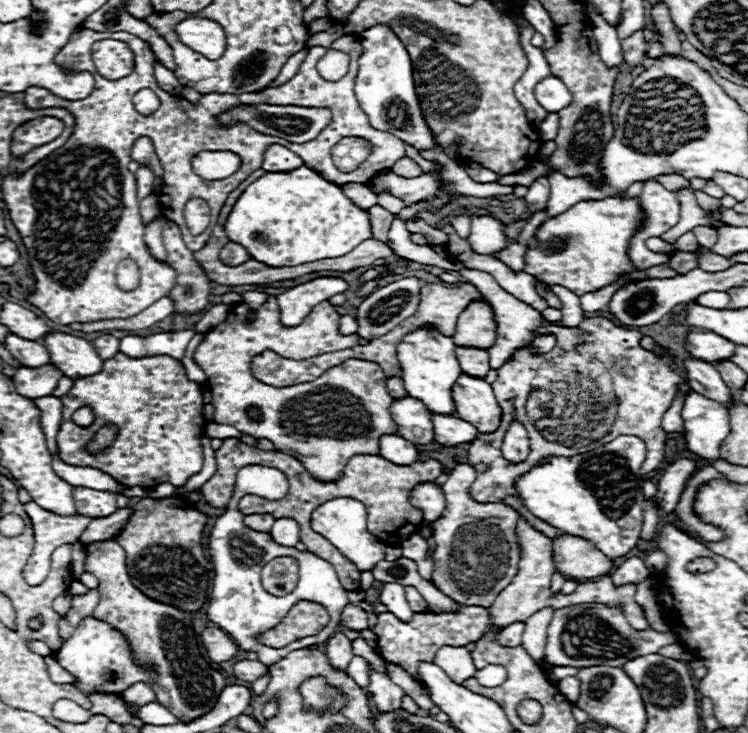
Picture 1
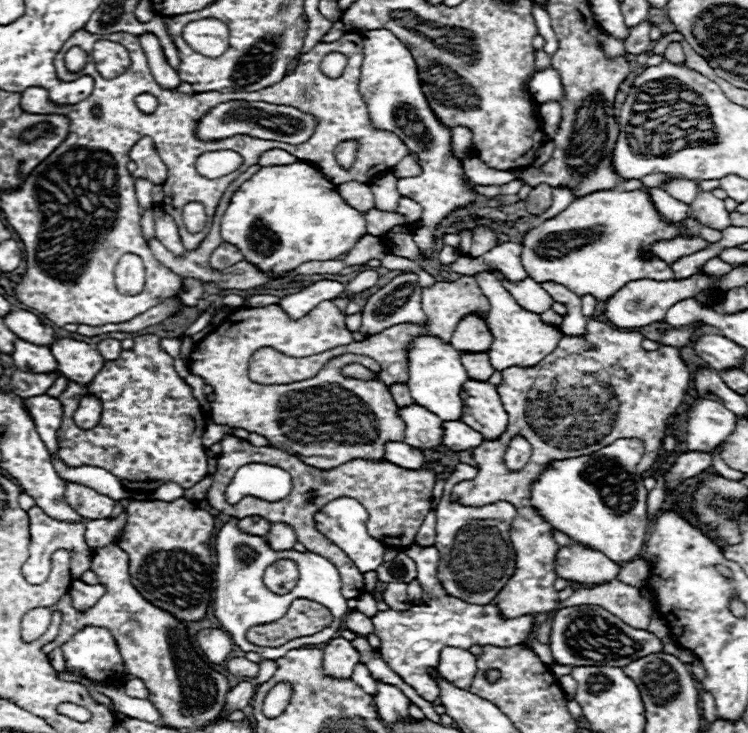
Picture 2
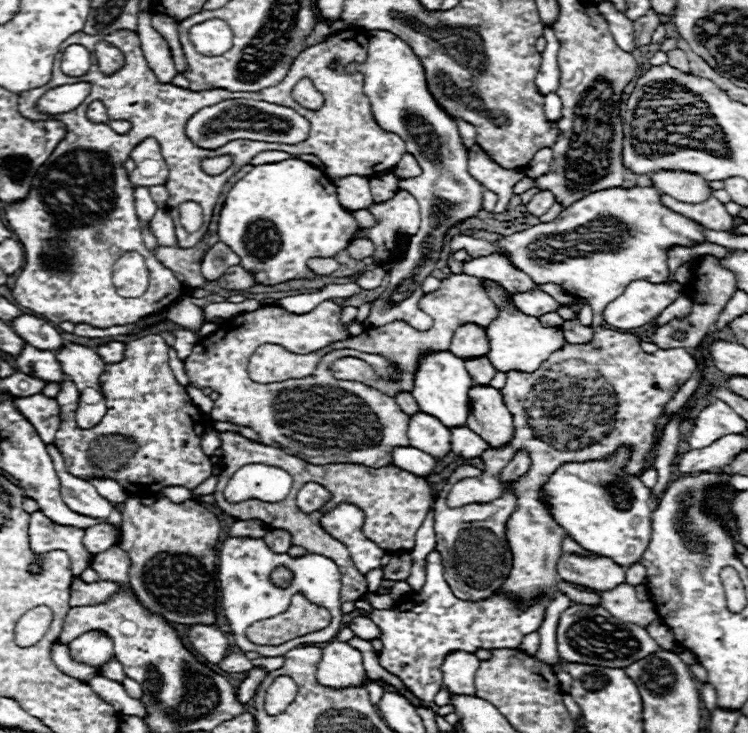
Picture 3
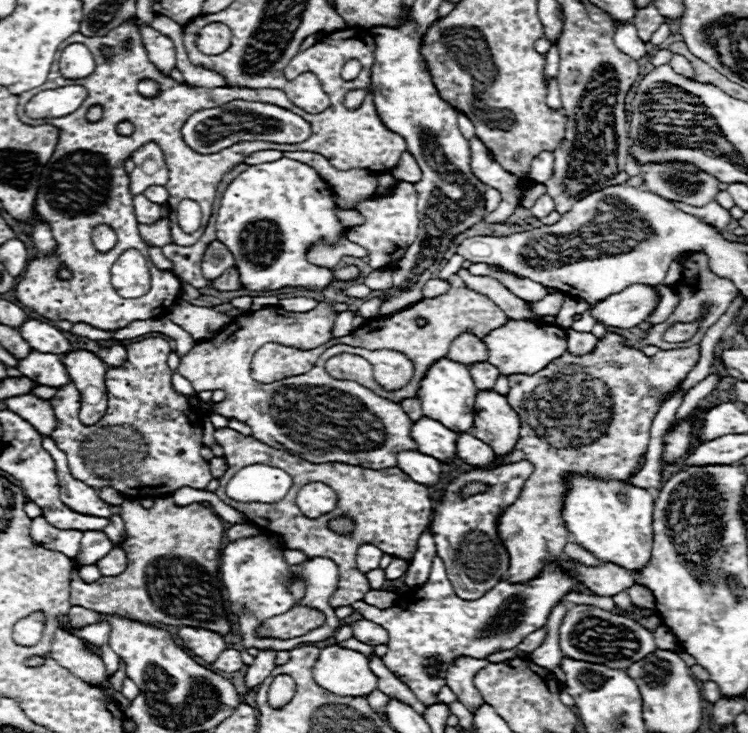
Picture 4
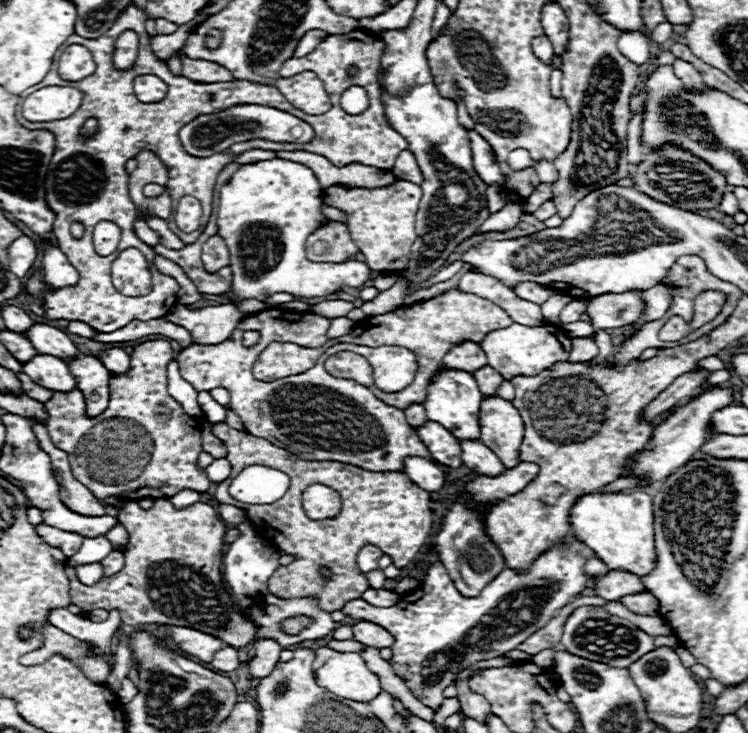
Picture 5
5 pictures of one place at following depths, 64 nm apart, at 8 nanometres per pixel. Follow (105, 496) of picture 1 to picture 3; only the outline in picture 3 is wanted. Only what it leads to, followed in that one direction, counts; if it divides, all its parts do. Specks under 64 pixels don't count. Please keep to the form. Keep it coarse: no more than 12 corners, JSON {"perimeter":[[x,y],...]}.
{"perimeter":[[54,444],[46,450],[62,480],[62,500],[82,516],[106,520],[114,504],[92,484],[70,476]]}

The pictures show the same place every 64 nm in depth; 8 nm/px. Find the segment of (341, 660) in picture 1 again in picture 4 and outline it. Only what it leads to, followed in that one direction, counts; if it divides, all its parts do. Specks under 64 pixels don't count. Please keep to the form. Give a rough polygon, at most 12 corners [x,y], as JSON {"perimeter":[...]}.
{"perimeter":[[328,646],[314,680],[338,696],[370,696],[378,678],[360,652]]}

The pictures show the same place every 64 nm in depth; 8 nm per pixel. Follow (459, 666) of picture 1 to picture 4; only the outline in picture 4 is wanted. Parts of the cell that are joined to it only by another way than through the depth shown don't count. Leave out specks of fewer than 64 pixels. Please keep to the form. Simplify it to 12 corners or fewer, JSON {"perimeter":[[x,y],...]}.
{"perimeter":[[458,658],[446,684],[472,714],[484,704],[472,680],[486,659]]}

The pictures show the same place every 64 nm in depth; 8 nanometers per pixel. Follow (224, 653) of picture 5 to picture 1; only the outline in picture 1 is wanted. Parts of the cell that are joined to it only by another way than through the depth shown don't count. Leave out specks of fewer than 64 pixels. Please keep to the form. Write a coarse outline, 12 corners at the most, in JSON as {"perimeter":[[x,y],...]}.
{"perimeter":[[238,660],[234,676],[246,682],[258,680],[266,664],[258,660]]}

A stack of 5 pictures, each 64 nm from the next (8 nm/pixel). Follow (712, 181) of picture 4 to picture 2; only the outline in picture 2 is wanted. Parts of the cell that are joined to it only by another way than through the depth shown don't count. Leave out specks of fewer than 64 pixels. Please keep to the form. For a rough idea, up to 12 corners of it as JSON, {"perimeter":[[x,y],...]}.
{"perimeter":[[668,178],[662,186],[676,200],[692,204],[700,192],[696,180]]}

